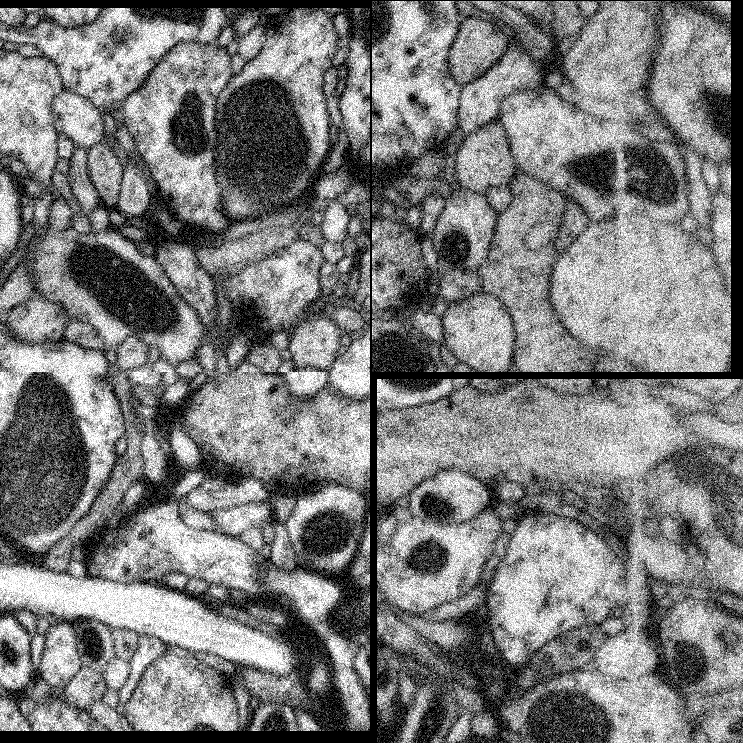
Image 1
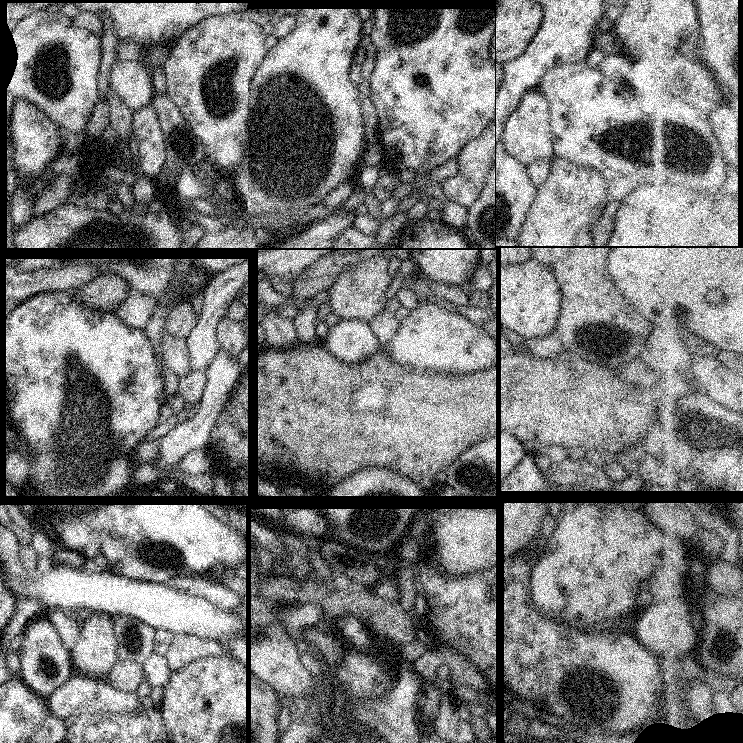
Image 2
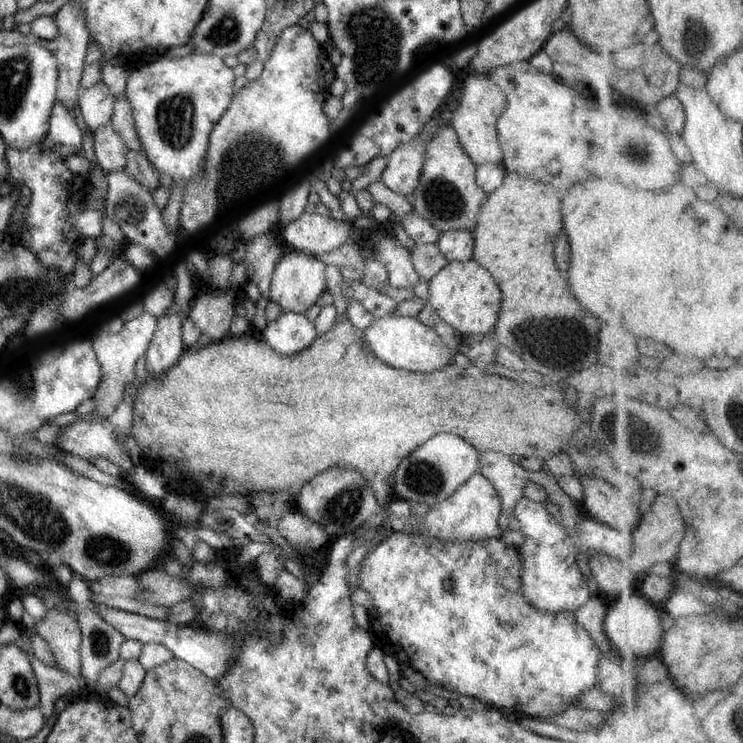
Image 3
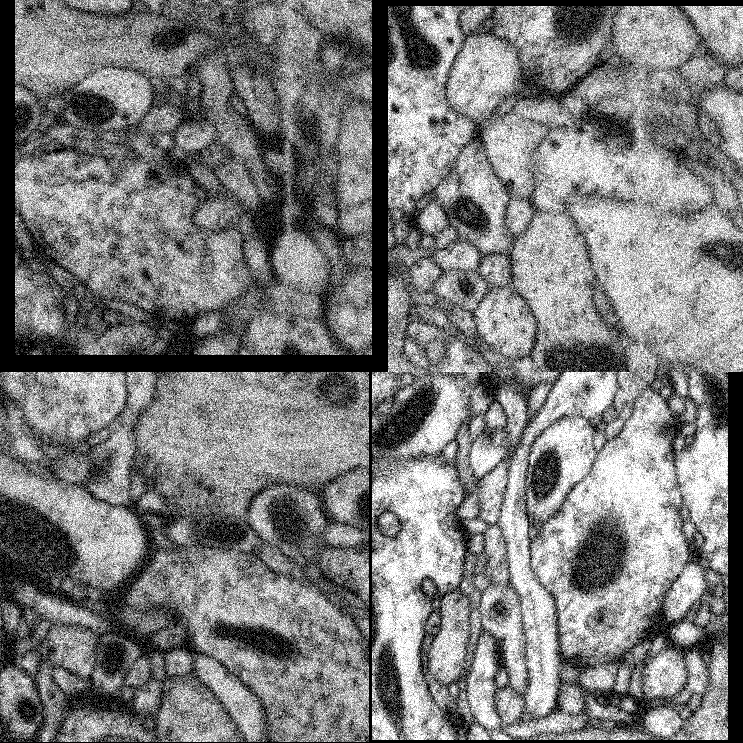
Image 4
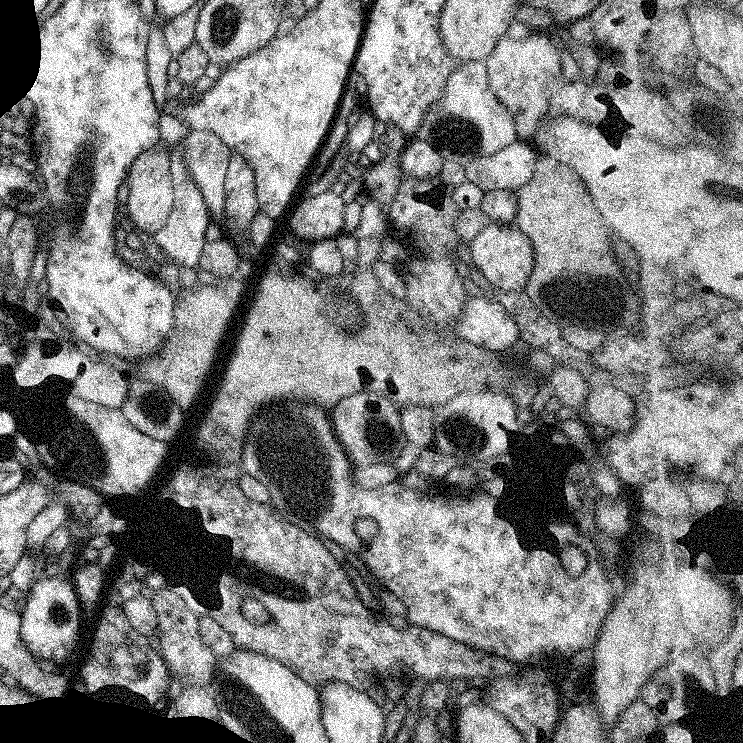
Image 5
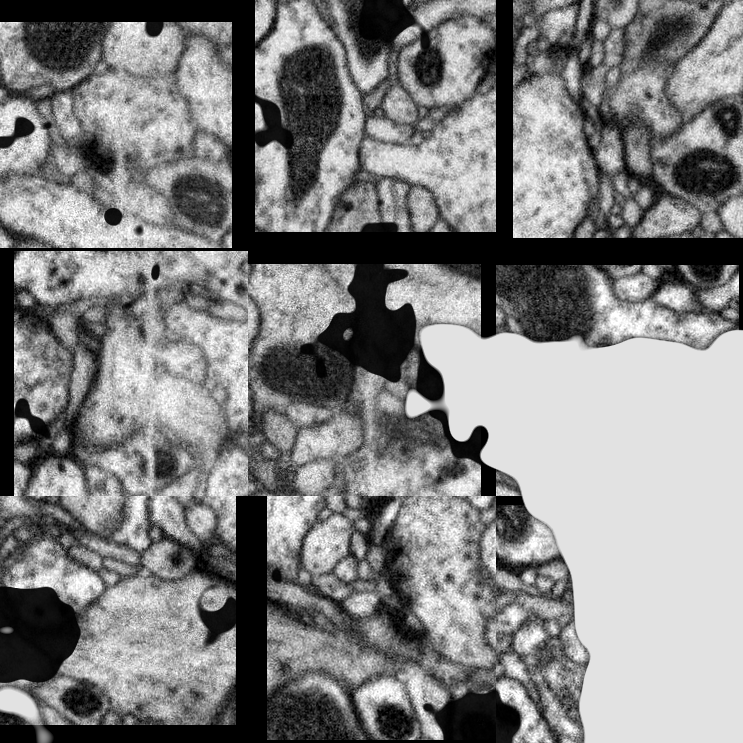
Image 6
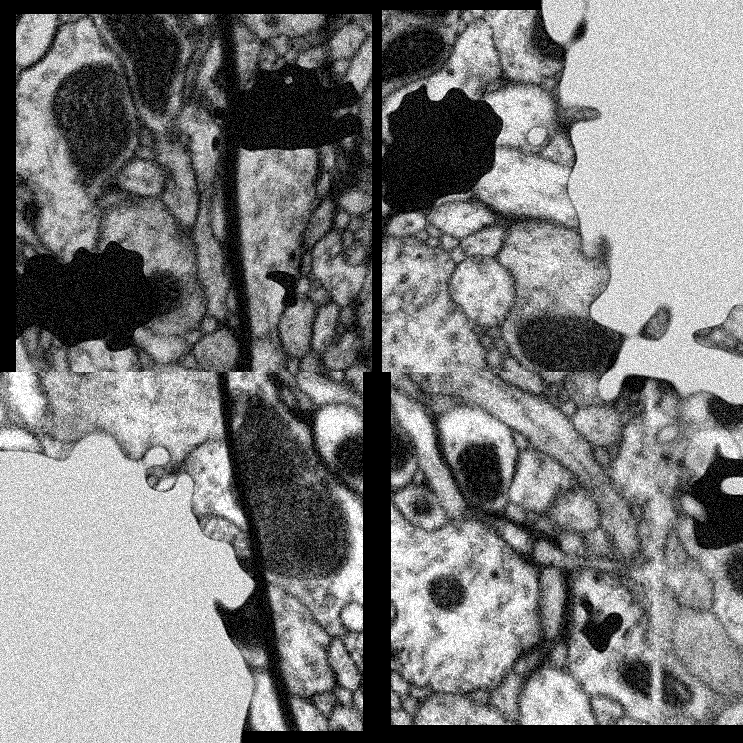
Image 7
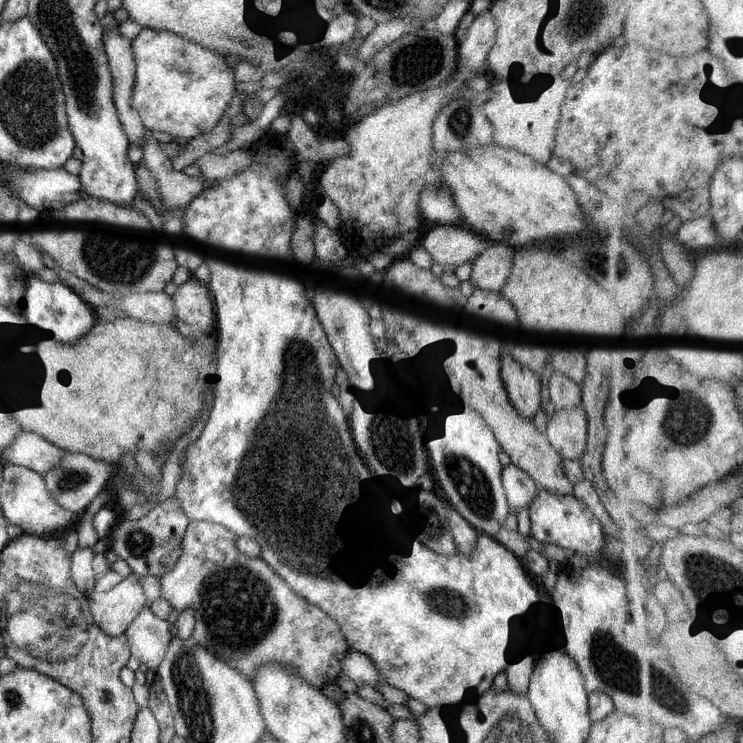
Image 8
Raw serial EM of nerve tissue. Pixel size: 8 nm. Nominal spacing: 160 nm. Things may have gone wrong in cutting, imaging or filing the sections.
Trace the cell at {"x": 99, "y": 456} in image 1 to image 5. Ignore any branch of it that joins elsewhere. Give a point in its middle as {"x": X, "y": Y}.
{"x": 87, "y": 76}

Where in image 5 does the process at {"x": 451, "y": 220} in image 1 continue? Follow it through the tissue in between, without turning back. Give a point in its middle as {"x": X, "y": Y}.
{"x": 469, "y": 121}

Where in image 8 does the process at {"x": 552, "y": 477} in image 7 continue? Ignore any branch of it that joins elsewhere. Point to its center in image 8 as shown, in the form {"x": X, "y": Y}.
{"x": 520, "y": 489}

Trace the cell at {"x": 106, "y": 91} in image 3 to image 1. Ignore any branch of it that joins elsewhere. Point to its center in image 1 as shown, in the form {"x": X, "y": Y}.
{"x": 73, "y": 114}

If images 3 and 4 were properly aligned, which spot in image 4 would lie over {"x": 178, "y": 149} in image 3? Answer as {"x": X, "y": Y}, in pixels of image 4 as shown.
{"x": 544, "y": 507}

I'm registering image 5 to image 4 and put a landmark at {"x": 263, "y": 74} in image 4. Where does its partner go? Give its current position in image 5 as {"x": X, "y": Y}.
{"x": 628, "y": 408}

